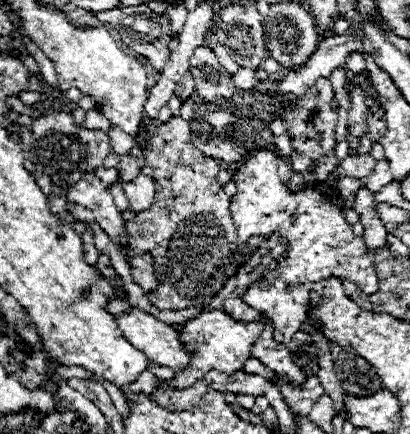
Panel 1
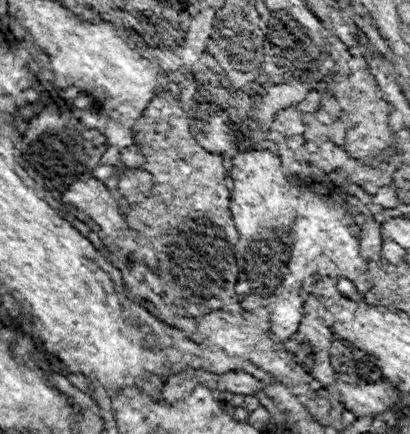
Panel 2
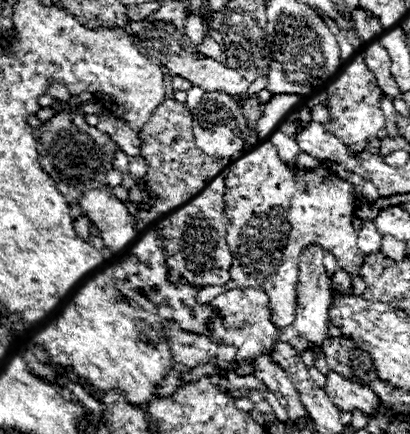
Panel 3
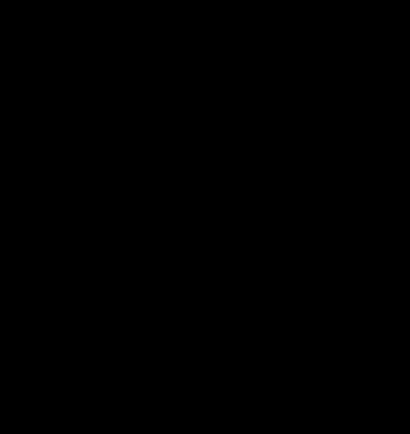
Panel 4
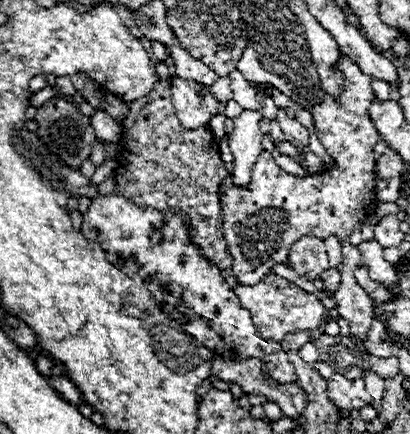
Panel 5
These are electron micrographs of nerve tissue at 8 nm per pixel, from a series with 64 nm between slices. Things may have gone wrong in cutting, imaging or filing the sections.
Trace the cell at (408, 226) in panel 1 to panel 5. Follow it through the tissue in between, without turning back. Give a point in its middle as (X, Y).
(387, 234)

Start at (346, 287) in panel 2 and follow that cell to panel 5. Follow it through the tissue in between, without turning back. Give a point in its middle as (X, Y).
(332, 279)

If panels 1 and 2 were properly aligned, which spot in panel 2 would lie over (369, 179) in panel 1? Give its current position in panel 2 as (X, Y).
(366, 182)

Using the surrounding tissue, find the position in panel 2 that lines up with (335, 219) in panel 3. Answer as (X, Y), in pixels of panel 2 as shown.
(339, 230)

